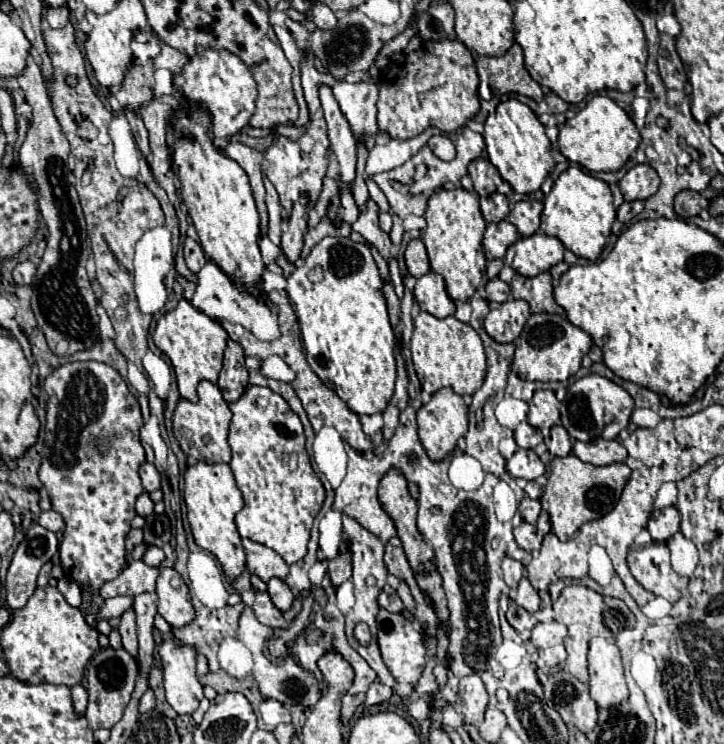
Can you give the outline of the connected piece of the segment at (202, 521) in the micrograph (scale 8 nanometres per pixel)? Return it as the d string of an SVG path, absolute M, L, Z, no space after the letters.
M205 462L191 464L185 472L183 494L187 502L187 518L197 546L209 550L223 566L225 576L229 580L235 580L245 568L245 552L241 546L241 536L235 526L235 514L243 508L243 498L235 484L229 464L205 464Z

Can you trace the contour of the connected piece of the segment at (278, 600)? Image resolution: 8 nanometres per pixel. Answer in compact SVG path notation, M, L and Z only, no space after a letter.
M271 578L271 580L267 582L267 592L269 592L273 604L275 604L279 610L283 610L283 612L289 610L291 602L293 602L293 592L291 592L291 588L289 588L281 578Z

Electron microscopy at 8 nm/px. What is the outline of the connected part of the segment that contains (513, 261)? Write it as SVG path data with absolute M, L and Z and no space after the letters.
M535 232L533 236L521 238L507 248L505 262L523 276L537 276L547 272L551 266L563 262L565 246L561 240L547 236L543 232Z

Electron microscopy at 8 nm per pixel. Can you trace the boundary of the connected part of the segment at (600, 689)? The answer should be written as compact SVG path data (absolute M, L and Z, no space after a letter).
M605 638L589 640L589 688L601 708L621 704L629 698L619 648Z

